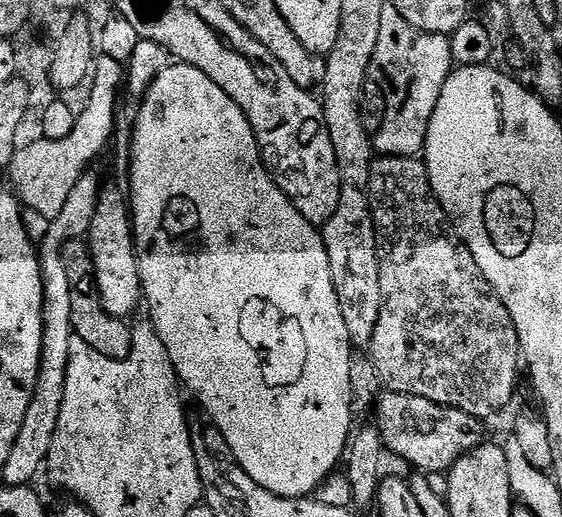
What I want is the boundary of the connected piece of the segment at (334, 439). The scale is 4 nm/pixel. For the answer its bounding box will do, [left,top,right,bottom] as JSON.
[128,64,354,498]

